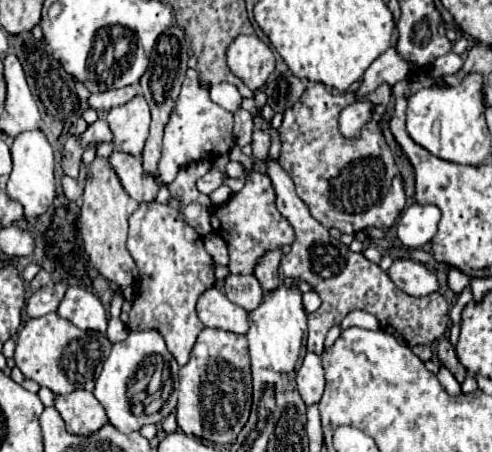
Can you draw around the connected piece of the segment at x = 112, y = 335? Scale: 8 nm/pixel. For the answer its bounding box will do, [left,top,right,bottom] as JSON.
[108,296,128,342]

